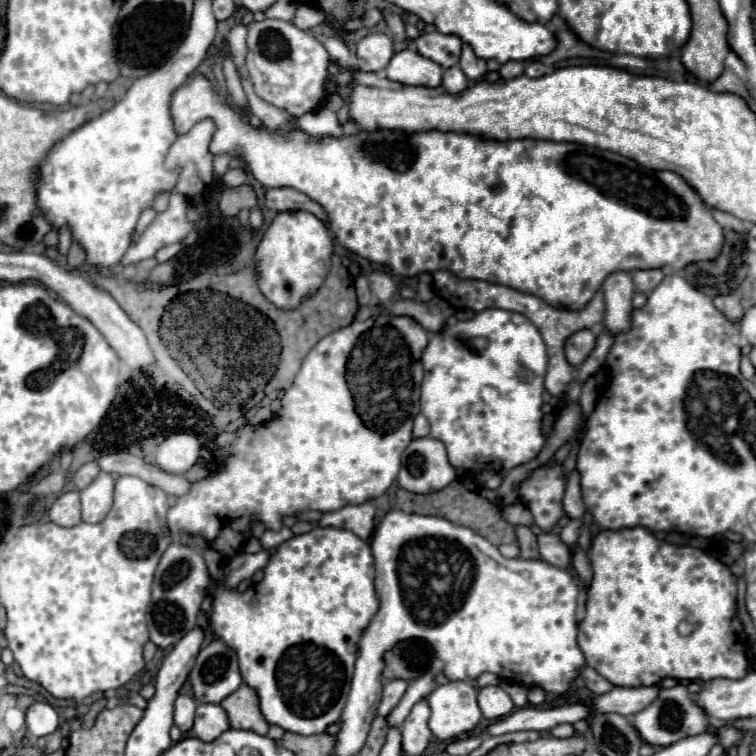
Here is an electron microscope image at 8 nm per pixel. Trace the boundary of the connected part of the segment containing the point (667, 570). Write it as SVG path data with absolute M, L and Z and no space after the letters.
M632 527L632 529L604 529L592 539L592 549L590 549L590 563L592 563L592 585L588 589L588 599L586 599L586 617L580 623L578 631L578 645L586 657L586 665L596 669L602 677L606 677L612 685L620 687L646 687L646 685L656 685L664 677L674 677L674 679L700 679L700 681L710 681L718 677L726 679L742 679L748 673L748 659L744 653L746 639L744 639L744 629L736 613L736 577L732 571L722 565L718 559L706 555L702 549L694 547L676 547L666 541L658 541L652 531L646 527Z

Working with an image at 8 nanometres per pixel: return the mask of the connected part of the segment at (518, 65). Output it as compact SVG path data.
M508 61L500 67L500 77L502 79L514 79L514 77L524 73L524 65L526 65L524 61Z

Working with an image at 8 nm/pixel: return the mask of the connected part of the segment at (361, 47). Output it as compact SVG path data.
M372 33L358 41L356 67L362 71L382 71L394 55L394 41L386 33Z

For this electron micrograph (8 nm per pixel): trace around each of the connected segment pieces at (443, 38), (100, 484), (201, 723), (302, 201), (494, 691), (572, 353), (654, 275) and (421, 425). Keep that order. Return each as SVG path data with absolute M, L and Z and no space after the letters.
M430 31L430 33L420 35L414 43L420 55L436 61L444 69L456 65L460 59L462 39L458 35L444 35L440 31Z
M104 471L84 491L80 491L82 521L100 523L112 507L112 491L114 491L114 479L110 473Z
M200 703L196 709L196 721L194 721L194 733L202 741L214 741L218 739L226 729L230 727L226 711L216 703Z
M278 187L278 189L268 189L266 193L266 205L272 211L310 211L314 213L326 227L330 227L328 223L328 215L324 211L324 207L320 207L320 203L316 203L314 199L308 199L308 195L292 189L292 187Z
M488 685L478 691L478 705L486 719L500 719L514 711L510 695L500 685Z
M584 329L584 331L576 331L576 335L568 337L566 343L566 359L568 363L572 363L574 367L578 367L594 349L596 345L596 333L592 329Z
M650 269L650 271L632 271L632 281L636 285L636 291L650 295L654 287L664 279L662 269Z
M416 415L412 435L414 435L416 439L420 439L420 437L428 437L428 433L430 433L430 425L428 425L426 417L424 417L424 415Z

